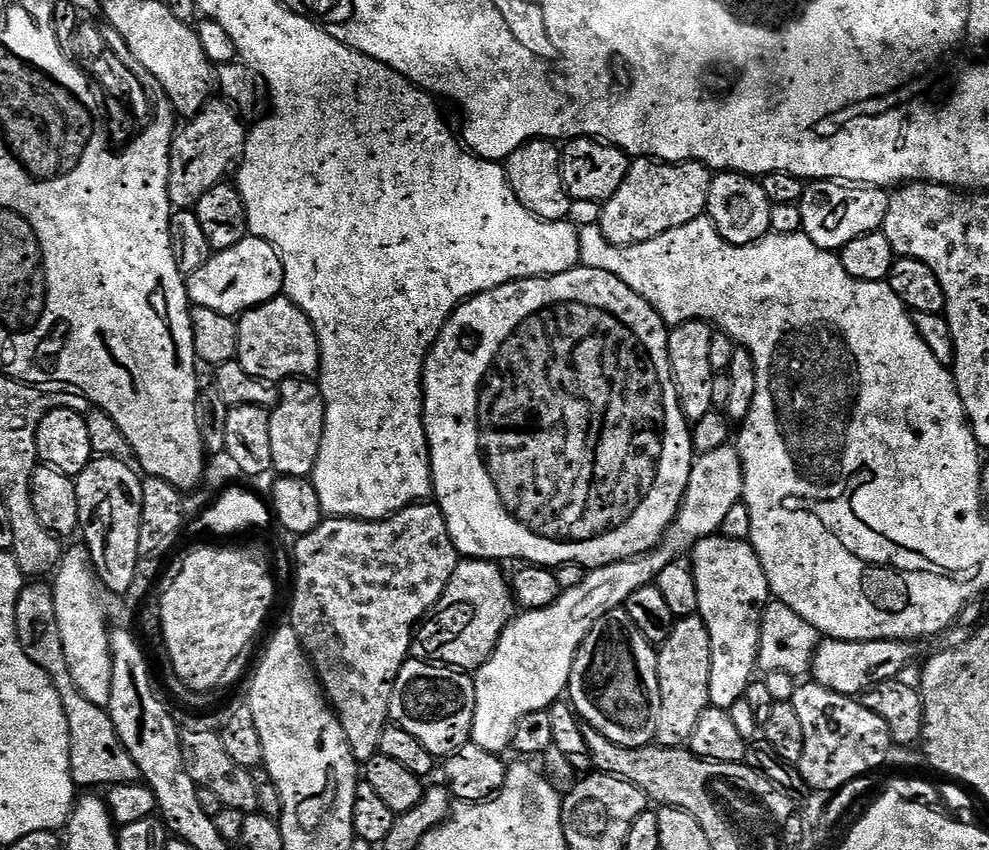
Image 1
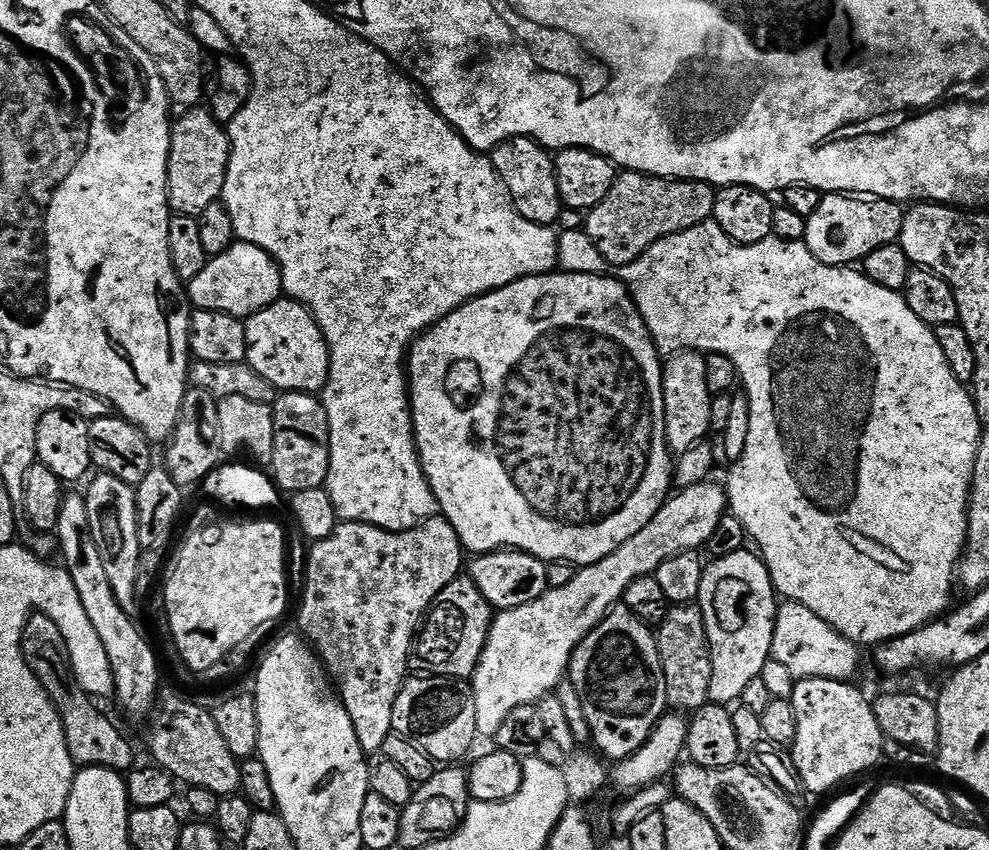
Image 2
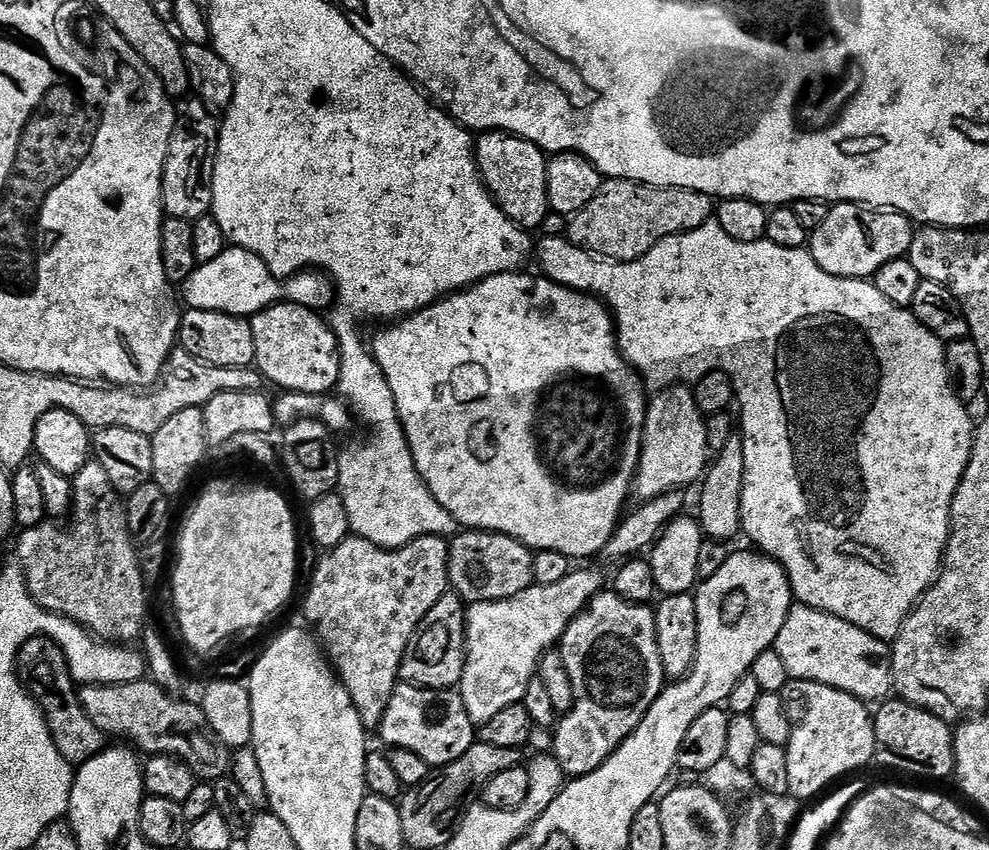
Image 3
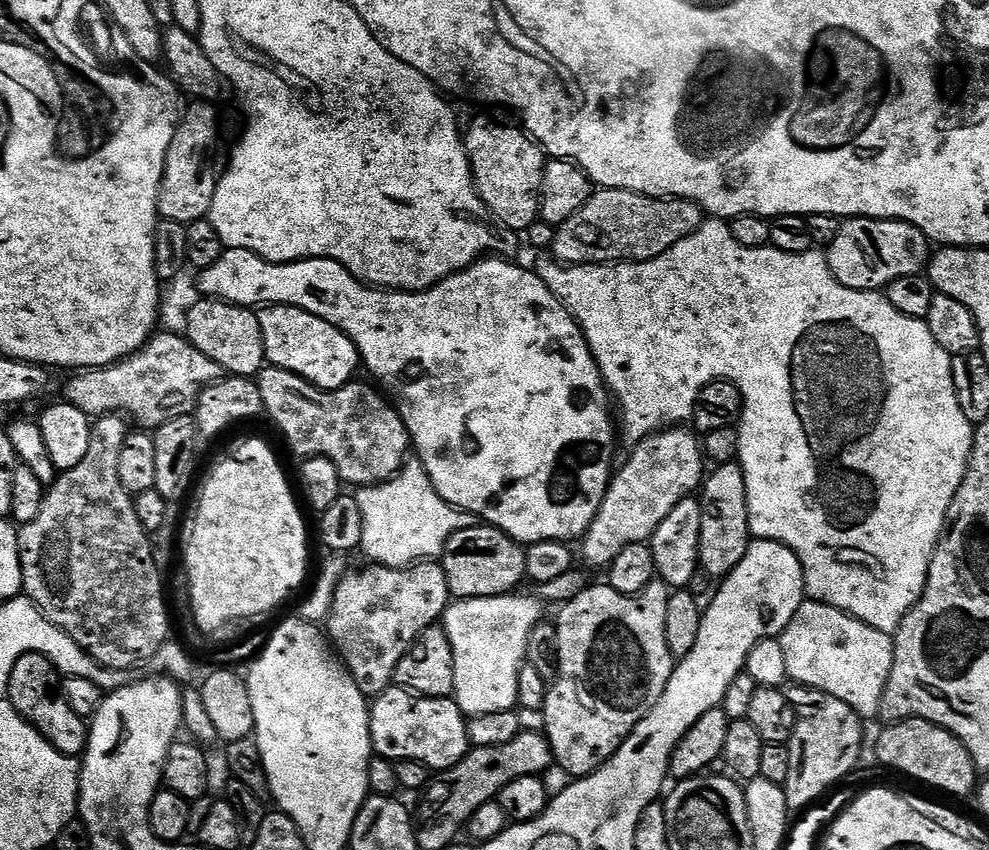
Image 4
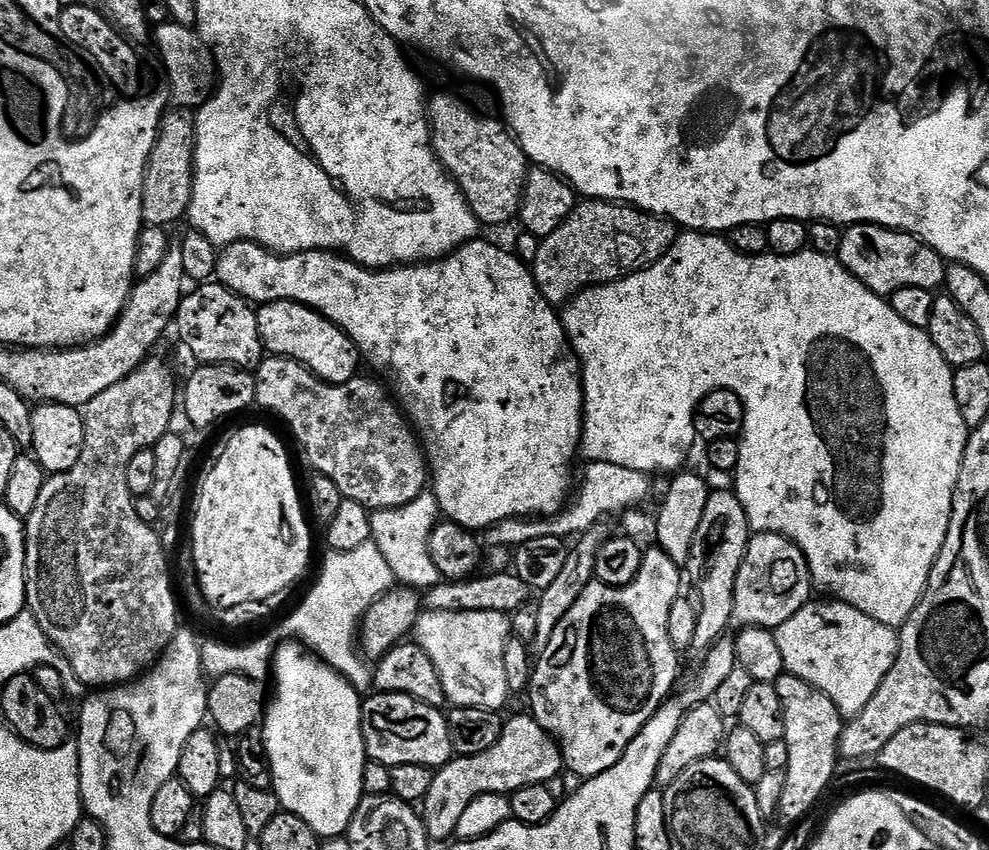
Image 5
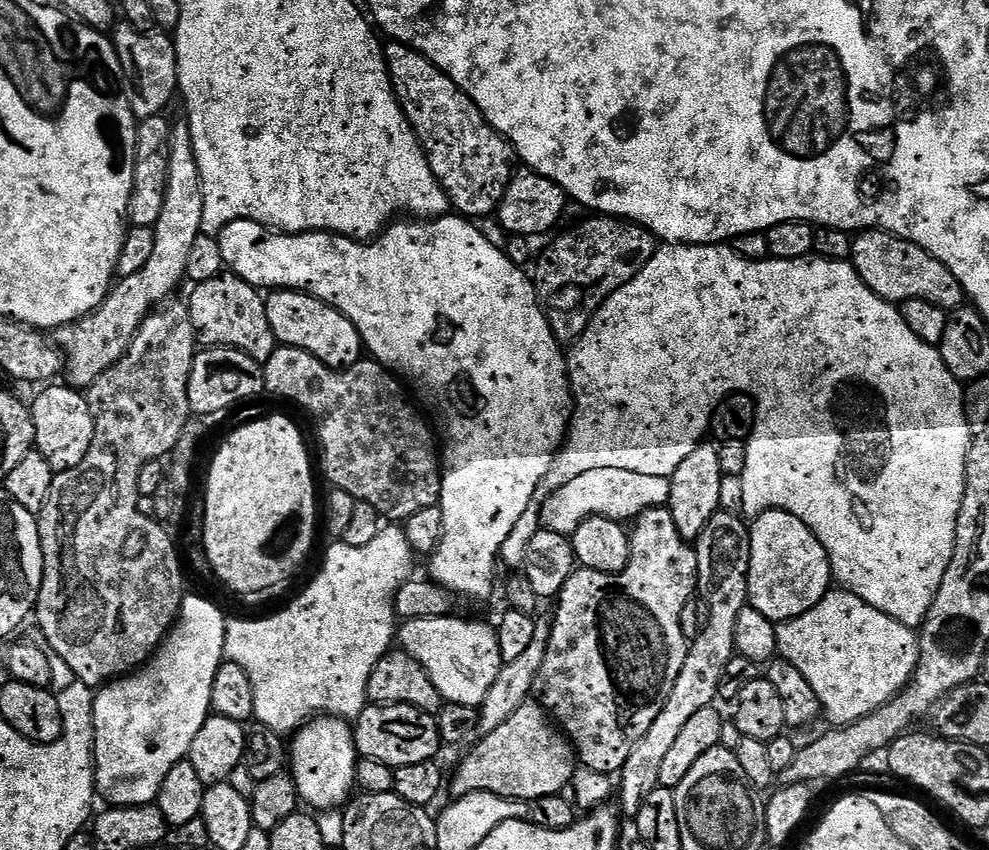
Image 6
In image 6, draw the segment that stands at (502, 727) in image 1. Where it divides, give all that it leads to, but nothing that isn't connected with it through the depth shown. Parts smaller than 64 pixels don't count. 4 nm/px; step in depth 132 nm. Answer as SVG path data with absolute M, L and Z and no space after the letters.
M458 616L405 620L398 628L398 644L430 674L430 682L438 686L438 694L445 702L479 709L502 667L498 638L491 623L459 620Z

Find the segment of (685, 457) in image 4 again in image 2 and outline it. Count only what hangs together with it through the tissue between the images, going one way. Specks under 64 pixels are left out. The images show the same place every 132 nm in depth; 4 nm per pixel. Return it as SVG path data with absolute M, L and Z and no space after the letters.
M691 350L673 352L663 361L662 398L666 410L666 438L668 447L679 454L690 450L712 432L710 406L713 394L706 386L706 359L701 353Z

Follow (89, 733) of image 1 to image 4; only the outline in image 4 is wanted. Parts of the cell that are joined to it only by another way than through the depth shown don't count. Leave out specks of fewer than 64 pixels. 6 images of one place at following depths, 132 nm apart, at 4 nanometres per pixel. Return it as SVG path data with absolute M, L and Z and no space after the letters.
M27 652L14 662L8 679L8 701L31 728L38 730L42 738L54 750L67 756L83 757L88 747L88 729L85 717L74 714L63 698L61 685L58 683L58 673L52 667L43 652Z

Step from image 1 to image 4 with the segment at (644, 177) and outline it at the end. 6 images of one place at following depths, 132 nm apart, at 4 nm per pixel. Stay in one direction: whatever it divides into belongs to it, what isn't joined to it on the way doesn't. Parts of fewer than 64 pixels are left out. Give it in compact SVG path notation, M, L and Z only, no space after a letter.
M600 188L593 191L578 214L558 225L550 252L566 265L652 260L670 250L674 242L694 234L705 219L704 209L689 200L640 196L621 188Z

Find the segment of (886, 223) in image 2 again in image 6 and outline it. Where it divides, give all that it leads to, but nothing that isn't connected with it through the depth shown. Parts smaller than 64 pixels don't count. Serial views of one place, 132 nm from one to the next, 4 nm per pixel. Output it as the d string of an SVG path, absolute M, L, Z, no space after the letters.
M865 230L853 239L852 259L856 272L866 282L866 286L874 294L889 302L906 300L925 300L934 302L934 306L945 310L955 310L965 303L964 288L950 274L938 258L934 258L922 246L894 236L891 232Z

